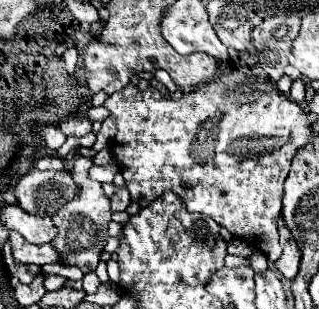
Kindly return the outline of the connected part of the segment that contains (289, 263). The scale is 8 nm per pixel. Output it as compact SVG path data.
M279 219L279 233L281 233L281 247L283 247L283 255L279 257L279 261L275 261L275 267L279 269L279 273L285 279L295 279L297 271L299 271L299 261L301 261L301 253L297 249L295 239L291 237L289 229L285 227L283 219Z

